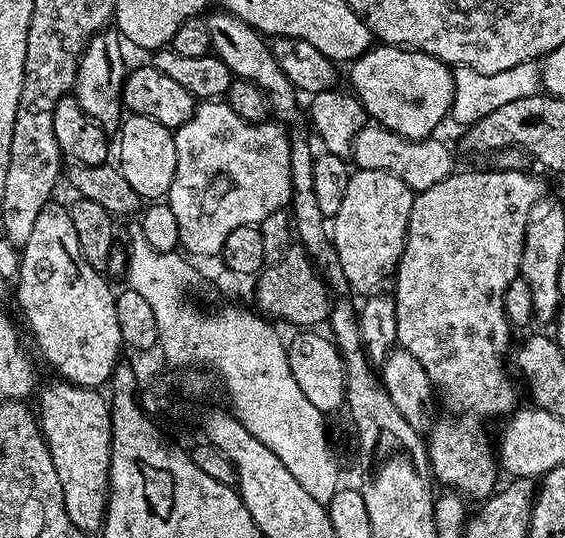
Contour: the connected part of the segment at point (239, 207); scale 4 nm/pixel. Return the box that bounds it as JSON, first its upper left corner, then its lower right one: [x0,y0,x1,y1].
[167,102,292,257]

